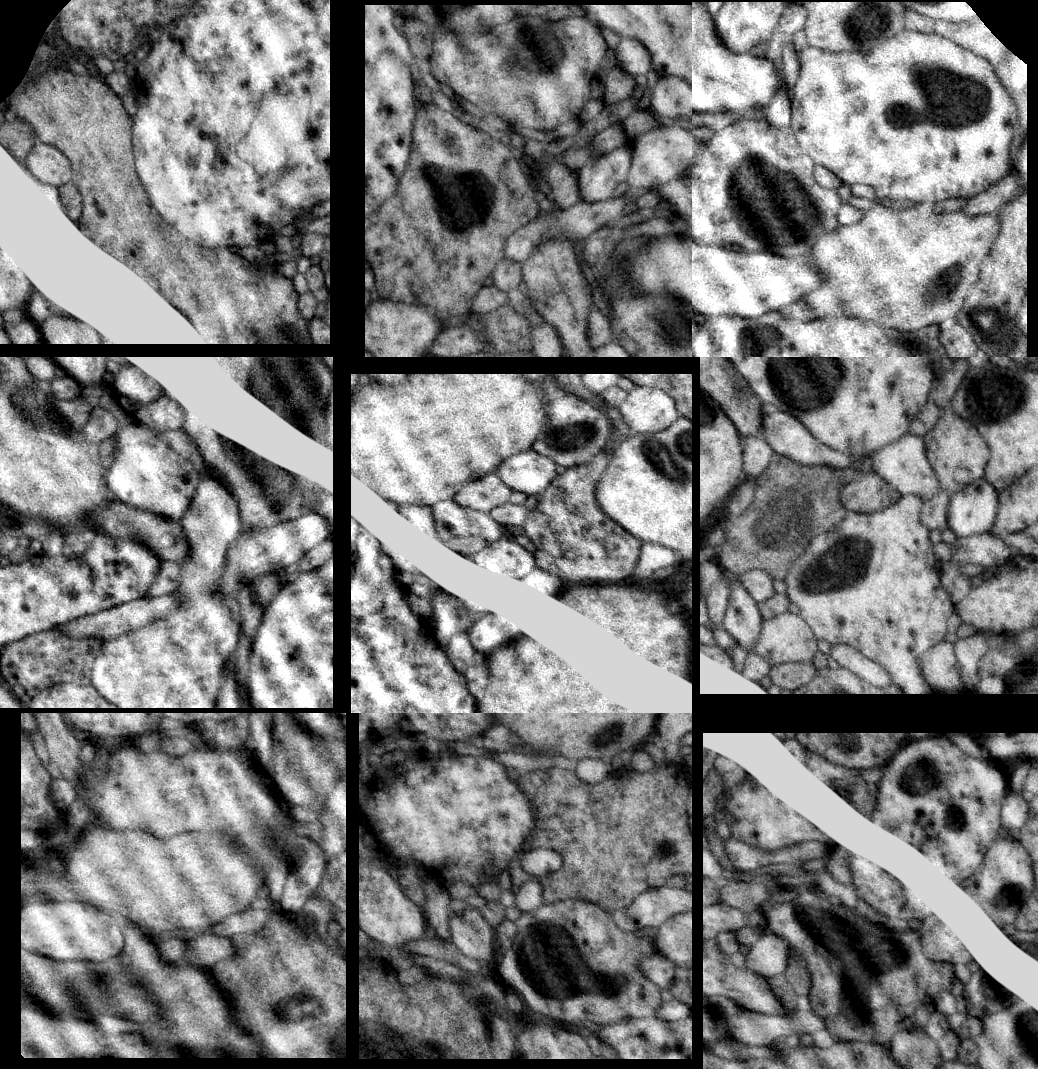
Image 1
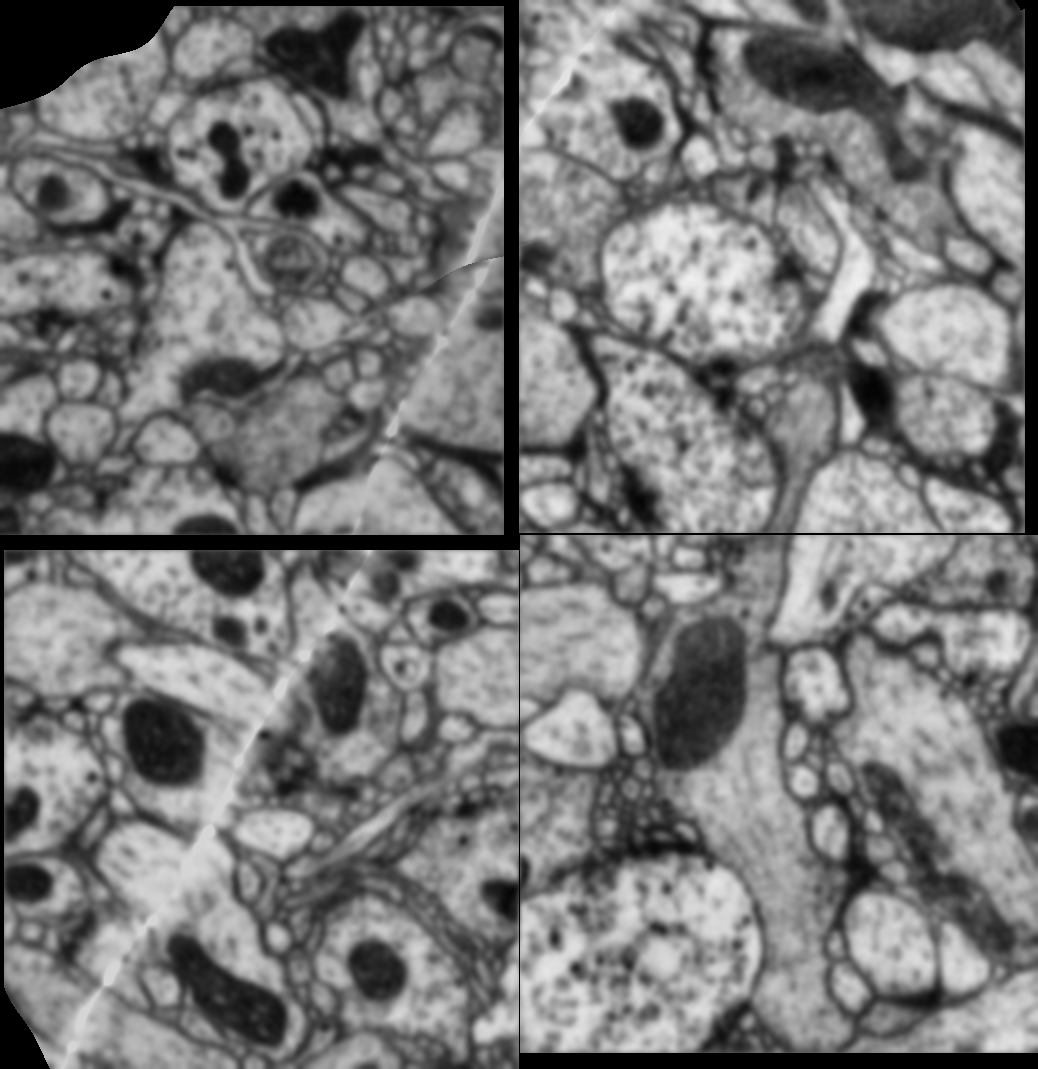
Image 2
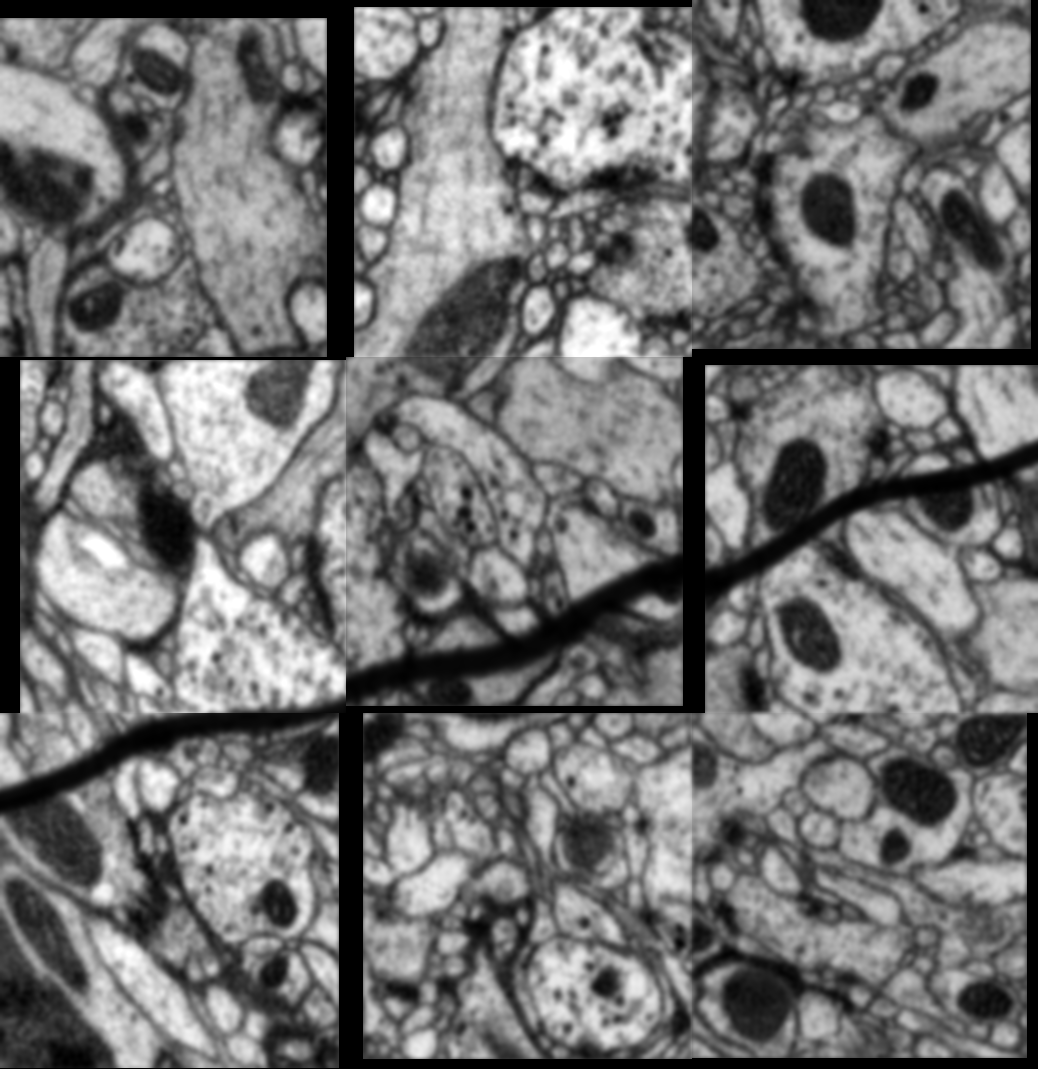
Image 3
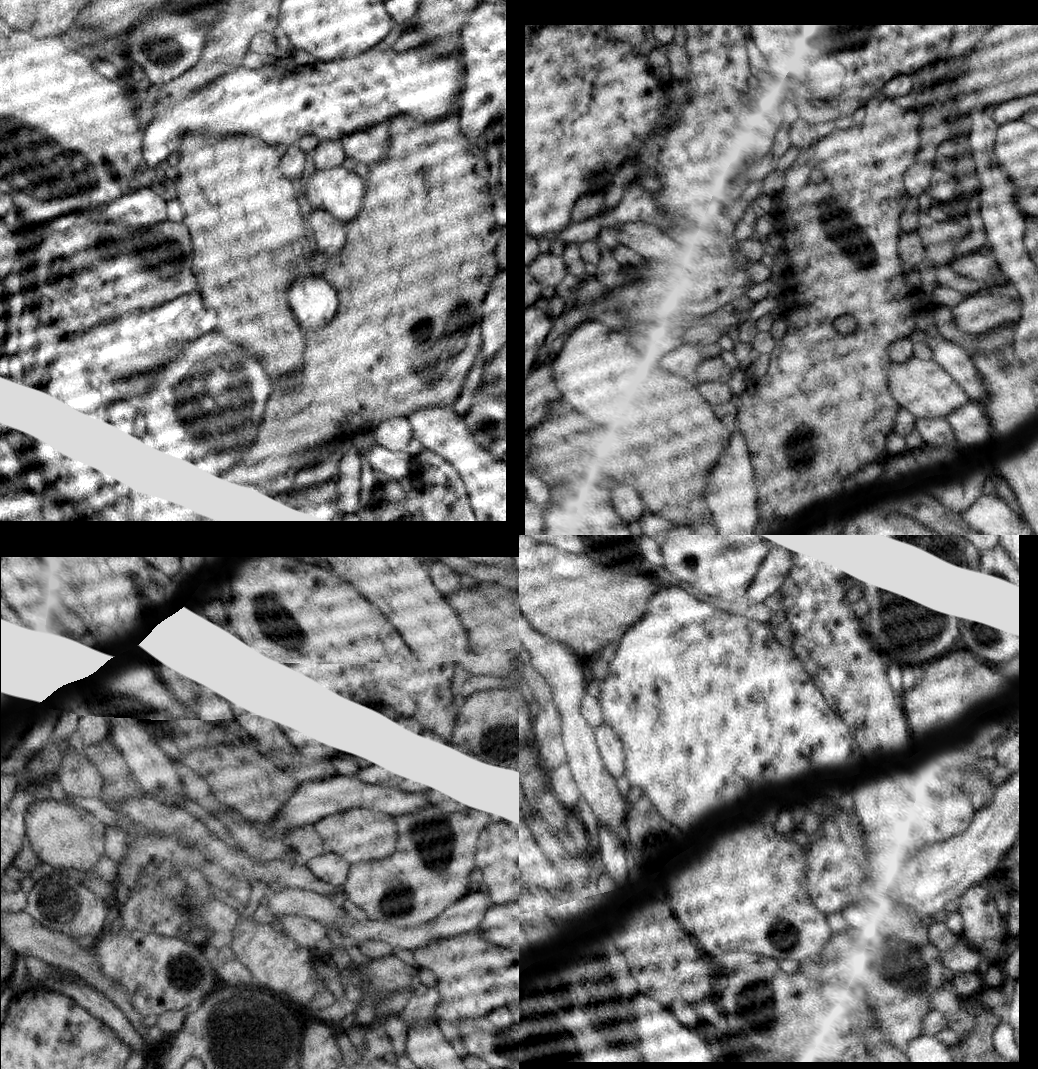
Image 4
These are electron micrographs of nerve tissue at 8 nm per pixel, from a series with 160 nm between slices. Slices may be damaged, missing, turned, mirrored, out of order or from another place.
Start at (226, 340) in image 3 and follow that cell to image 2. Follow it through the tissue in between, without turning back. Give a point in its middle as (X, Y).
(868, 598)

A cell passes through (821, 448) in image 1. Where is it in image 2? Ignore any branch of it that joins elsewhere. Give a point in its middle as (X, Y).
(257, 518)

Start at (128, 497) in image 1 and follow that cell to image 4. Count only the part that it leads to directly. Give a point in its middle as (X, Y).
(314, 302)

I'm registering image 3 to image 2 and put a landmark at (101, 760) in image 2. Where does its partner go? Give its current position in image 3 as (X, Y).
(999, 488)

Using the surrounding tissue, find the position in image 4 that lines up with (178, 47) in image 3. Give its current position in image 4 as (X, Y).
(168, 15)

